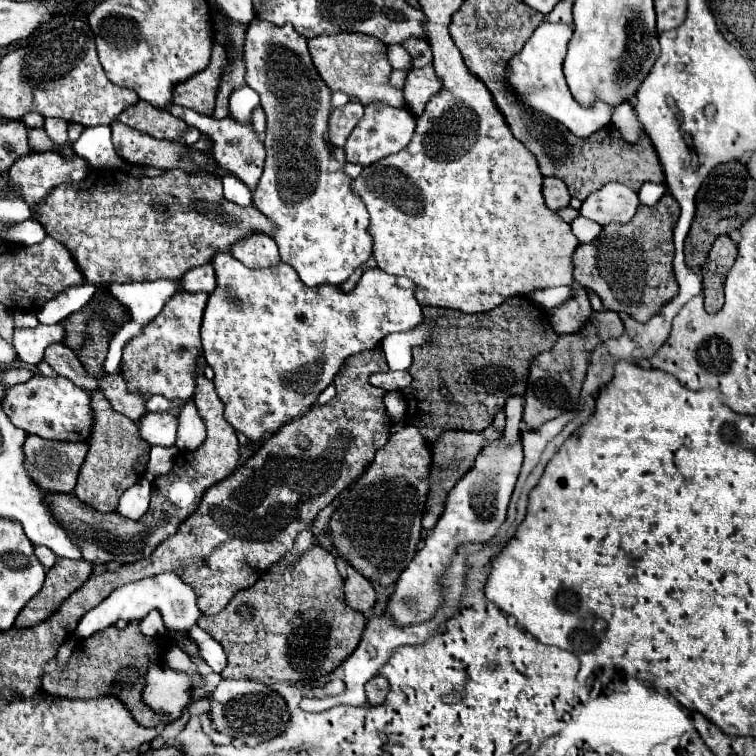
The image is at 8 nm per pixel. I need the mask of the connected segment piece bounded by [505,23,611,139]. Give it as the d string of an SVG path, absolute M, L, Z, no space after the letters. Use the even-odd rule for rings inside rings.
M541 23L535 29L535 33L531 35L531 39L523 45L523 49L519 53L515 53L515 57L511 57L511 61L507 63L505 81L513 89L515 97L527 109L531 109L535 113L543 113L543 115L551 117L553 121L563 123L573 135L585 139L585 137L591 137L593 133L597 133L599 129L609 125L611 111L603 103L599 103L591 109L583 109L571 97L567 83L565 83L565 77L563 77L563 69L561 69L563 57L567 51L567 41L571 39L571 33L573 33L573 29L569 25Z

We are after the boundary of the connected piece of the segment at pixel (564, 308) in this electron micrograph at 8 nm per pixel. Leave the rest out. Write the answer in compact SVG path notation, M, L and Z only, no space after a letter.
M575 293L575 297L567 305L559 305L551 311L551 327L557 335L575 333L589 321L591 315L593 307L587 293Z

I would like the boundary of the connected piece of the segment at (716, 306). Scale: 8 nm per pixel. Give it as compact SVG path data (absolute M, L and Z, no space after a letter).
M719 235L701 267L703 295L707 313L717 313L723 307L723 283L737 259L737 245L729 235Z

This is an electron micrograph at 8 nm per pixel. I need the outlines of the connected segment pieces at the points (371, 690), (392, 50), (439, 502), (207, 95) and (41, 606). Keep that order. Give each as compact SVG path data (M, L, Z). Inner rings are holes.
M377 675L365 685L365 691L367 691L367 699L371 705L381 705L389 695L389 681L385 677Z
M395 43L395 45L389 47L389 61L391 61L393 69L405 69L405 71L409 71L413 67L413 57L399 43Z
M443 433L431 447L433 451L433 467L429 473L429 481L431 481L431 493L427 497L427 509L423 515L423 527L431 529L435 527L435 523L439 521L441 513L443 513L443 505L447 499L447 493L453 489L453 485L475 465L477 455L483 451L485 447L485 435L483 433Z
M221 43L213 45L211 63L185 83L175 87L173 103L193 109L201 115L213 115L215 111L215 95L221 83L221 73L227 65L227 49Z
M57 559L57 563L47 571L43 589L25 605L13 627L27 629L49 619L89 579L91 571L93 563L83 559Z

